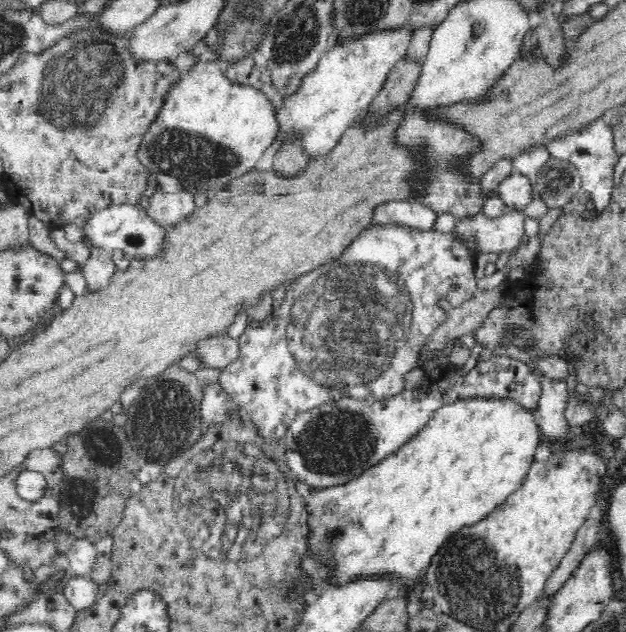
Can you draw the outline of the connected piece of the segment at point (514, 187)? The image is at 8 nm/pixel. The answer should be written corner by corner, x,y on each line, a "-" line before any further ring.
520,173
507,176
496,189
511,211
525,209
534,199
531,180

